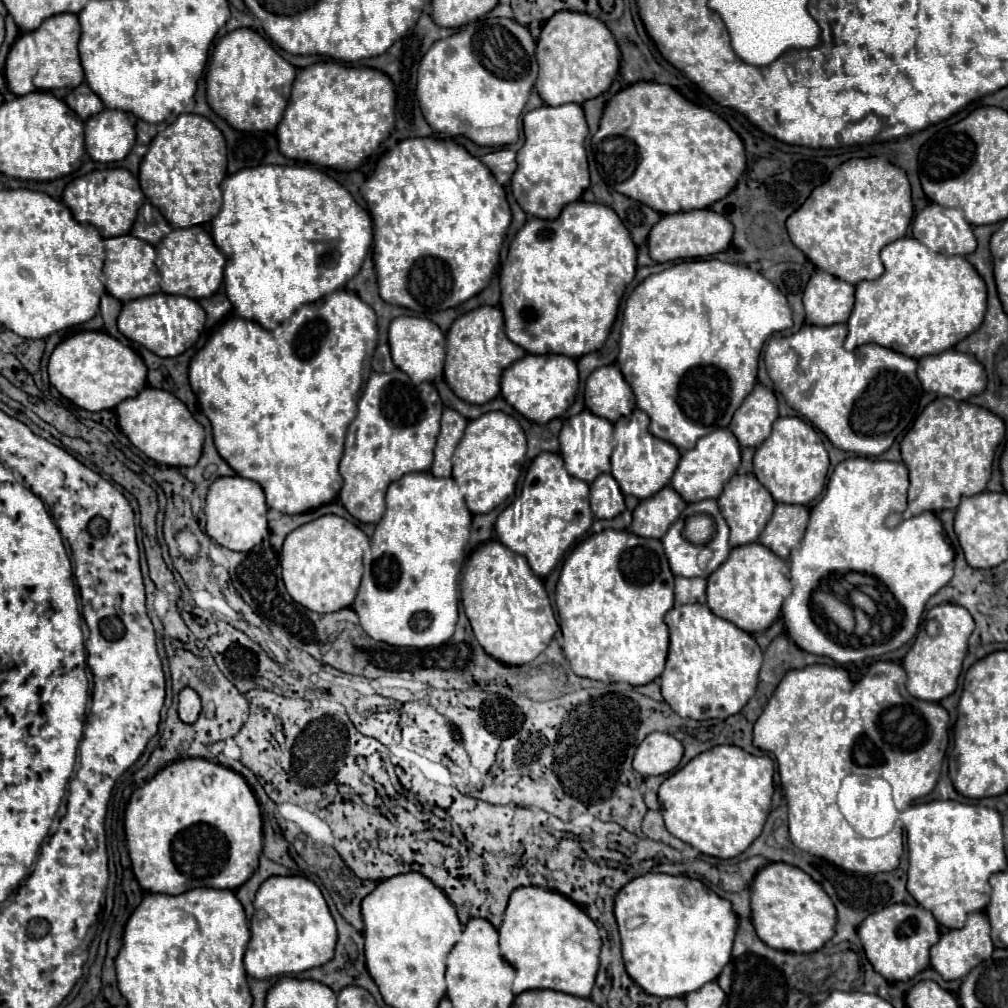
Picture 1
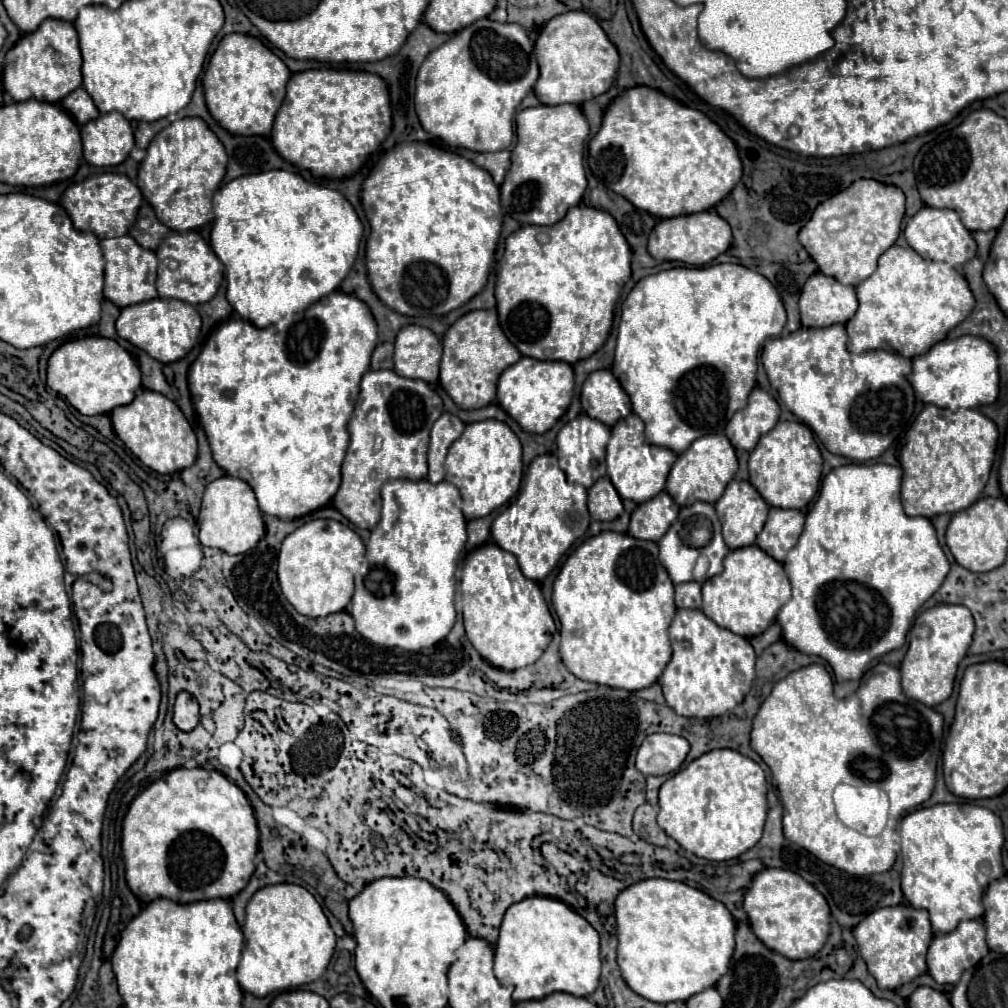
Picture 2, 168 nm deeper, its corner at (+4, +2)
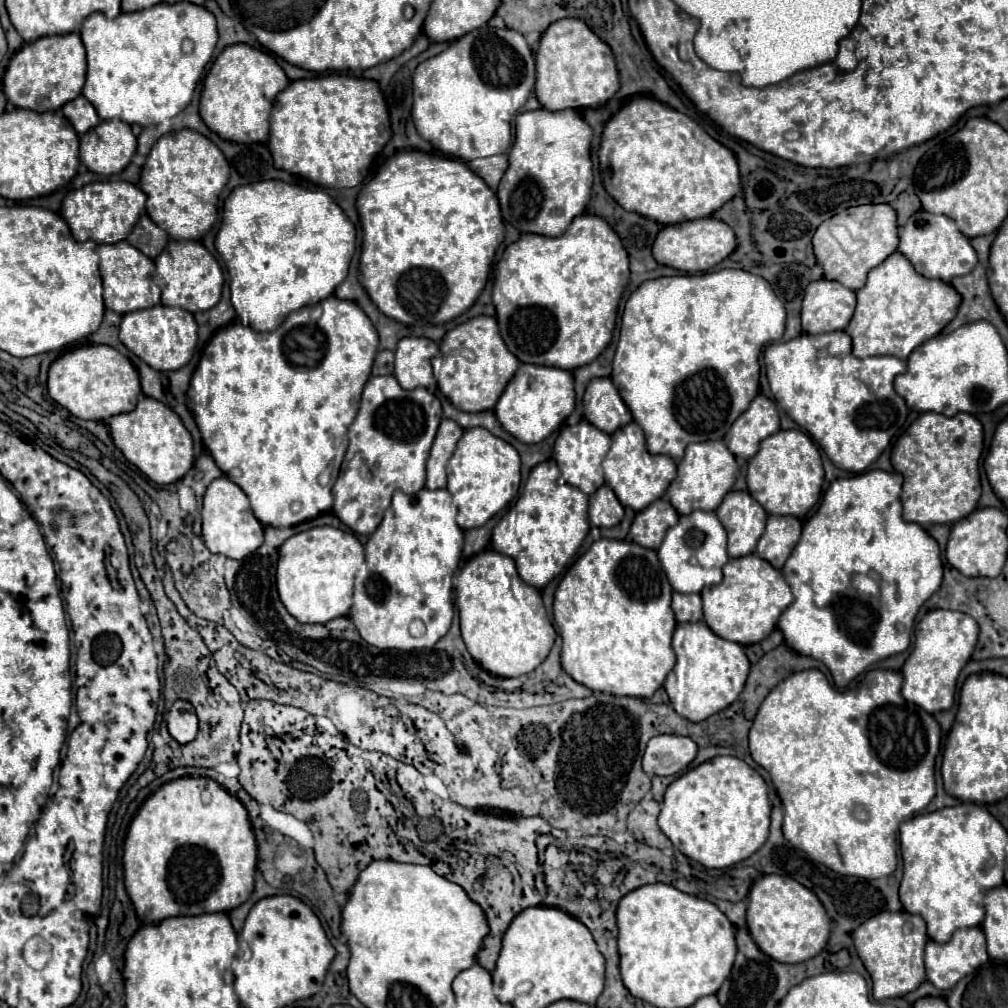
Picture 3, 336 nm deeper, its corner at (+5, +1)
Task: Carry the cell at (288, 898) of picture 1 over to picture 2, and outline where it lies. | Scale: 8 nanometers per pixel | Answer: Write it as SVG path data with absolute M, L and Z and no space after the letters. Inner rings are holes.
M274 884L258 890L246 906L246 924L242 932L244 932L246 946L236 968L236 978L242 990L256 998L266 998L268 994L274 994L274 992L288 992L302 984L310 984L322 978L322 974L326 972L326 966L332 960L334 946L336 946L336 936L320 904L306 888L298 884Z

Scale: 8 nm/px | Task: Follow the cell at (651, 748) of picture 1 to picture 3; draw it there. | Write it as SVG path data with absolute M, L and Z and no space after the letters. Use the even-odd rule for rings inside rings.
M657 735L647 743L643 771L647 775L675 775L683 771L697 755L697 745L681 735Z

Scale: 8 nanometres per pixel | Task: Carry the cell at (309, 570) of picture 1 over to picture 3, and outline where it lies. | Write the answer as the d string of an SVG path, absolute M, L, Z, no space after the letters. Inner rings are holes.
M321 525L289 537L281 549L276 570L279 599L299 623L327 623L347 615L355 591L365 589L369 571L365 565L365 545L349 531Z

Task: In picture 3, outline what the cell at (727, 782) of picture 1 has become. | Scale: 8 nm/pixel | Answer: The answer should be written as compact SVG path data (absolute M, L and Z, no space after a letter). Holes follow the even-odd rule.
M719 755L683 773L667 787L665 799L661 803L659 827L683 855L695 859L697 863L709 869L725 869L747 859L765 843L769 835L769 813L771 805L767 797L765 779L755 769L751 769L743 759Z

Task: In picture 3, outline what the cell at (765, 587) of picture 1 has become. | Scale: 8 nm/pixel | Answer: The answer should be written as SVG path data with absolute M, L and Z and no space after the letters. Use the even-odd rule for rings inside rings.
M743 555L731 559L723 567L723 581L701 591L703 619L723 639L751 645L763 641L777 625L781 611L793 601L789 585L779 569L761 559L759 555Z

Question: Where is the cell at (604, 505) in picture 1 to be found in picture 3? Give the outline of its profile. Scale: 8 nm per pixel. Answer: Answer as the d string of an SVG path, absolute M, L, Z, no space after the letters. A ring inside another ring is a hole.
M601 485L589 497L589 519L595 527L613 527L623 519L623 505L609 485Z

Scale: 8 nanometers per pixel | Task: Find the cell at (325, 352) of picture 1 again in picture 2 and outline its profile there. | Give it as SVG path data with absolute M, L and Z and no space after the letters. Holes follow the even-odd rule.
M332 292L326 298L322 298L320 302L316 302L314 306L306 308L304 312L292 314L290 320L272 324L268 328L256 328L254 324L250 324L242 318L230 318L230 320L222 322L212 332L208 342L204 344L200 356L194 360L194 364L188 370L188 384L190 384L190 394L192 394L194 408L200 416L204 432L208 436L214 462L228 476L244 480L254 490L258 506L264 514L270 514L270 516L282 518L282 520L292 520L292 518L300 518L300 516L306 516L310 512L316 512L318 508L324 508L326 504L332 502L332 498L334 498L334 494L340 486L340 466L342 466L342 460L344 460L344 454L346 454L346 448L348 448L348 440L350 440L348 420L352 416L354 402L358 398L360 380L370 368L370 356L372 356L374 346L376 346L376 340L378 340L376 322L372 318L370 308L362 300L358 300L356 296L350 296L350 294L344 294L344 292Z

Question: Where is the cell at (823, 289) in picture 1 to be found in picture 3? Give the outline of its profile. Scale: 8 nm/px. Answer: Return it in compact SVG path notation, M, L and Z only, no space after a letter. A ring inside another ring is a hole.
M819 279L807 285L801 321L803 331L817 335L845 329L855 311L855 291L843 287L839 281Z

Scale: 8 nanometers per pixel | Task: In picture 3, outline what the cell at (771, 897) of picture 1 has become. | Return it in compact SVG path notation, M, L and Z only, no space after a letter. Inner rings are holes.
M763 875L749 891L746 922L751 937L771 959L801 963L815 957L829 939L831 919L813 891L787 875Z

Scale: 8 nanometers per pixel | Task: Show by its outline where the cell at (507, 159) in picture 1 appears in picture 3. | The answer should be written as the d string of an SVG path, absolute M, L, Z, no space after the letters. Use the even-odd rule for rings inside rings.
M493 155L493 157L483 157L483 159L473 159L467 163L473 167L473 171L485 179L491 191L497 191L497 185L507 171L507 155Z

